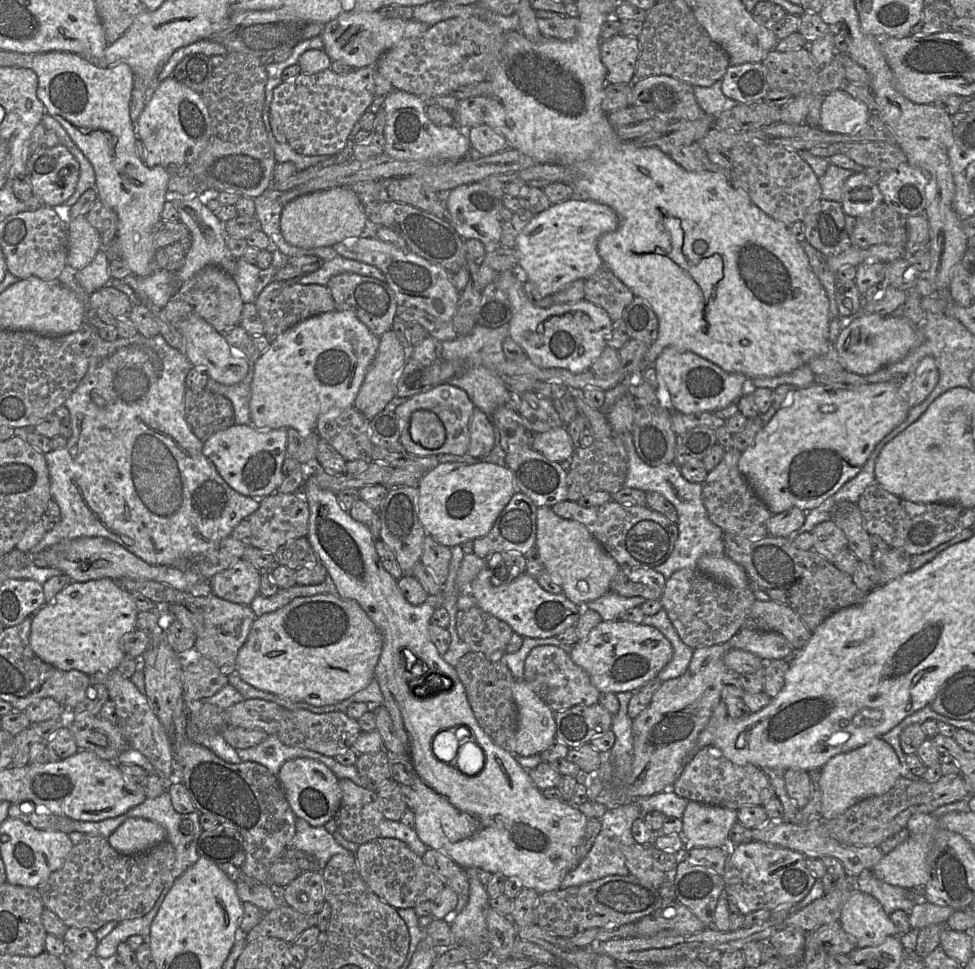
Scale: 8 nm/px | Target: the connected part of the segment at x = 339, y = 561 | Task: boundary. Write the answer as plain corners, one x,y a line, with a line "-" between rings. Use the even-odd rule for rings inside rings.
313,475
306,478
300,491
310,511
306,538
327,569
338,595
356,601
383,636
375,679
384,697
383,705
391,715
413,770
412,788
419,796
419,804
414,811
414,829
418,837
426,846
445,854
462,868
477,867
491,873
501,873
507,878
518,878
524,887
539,894
557,890
564,877
580,863
577,848
582,842
589,818
570,802
546,798
514,754
495,744
481,728
456,668
443,659
429,637
432,615
441,606
439,596
429,596
419,605
410,604
399,589
397,580
383,567
369,528
351,517
340,504
337,495
320,488
-
445,730
458,732
455,737
459,745
466,739
472,739
481,747
485,764
480,773
474,776
462,773
455,766
455,756
451,758
451,754
449,758
452,764
436,757
432,741

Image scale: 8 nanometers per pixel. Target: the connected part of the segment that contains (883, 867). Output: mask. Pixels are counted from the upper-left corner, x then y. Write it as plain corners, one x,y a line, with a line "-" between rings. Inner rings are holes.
933,833
909,834
904,842
882,857
871,869
872,874
903,888
925,887
928,882
926,859
934,840

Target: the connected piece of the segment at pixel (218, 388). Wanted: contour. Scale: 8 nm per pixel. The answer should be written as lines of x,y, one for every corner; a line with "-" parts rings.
249,363
248,373
239,383
223,385
209,378
205,386
206,390
223,395
231,401
234,409
235,424
251,423
250,397
254,372
255,364

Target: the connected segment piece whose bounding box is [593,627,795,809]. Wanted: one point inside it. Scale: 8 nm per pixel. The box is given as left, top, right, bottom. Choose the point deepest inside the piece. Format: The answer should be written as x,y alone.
665,733

